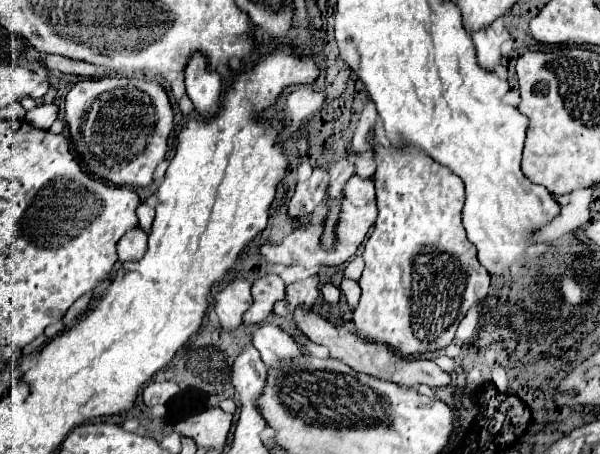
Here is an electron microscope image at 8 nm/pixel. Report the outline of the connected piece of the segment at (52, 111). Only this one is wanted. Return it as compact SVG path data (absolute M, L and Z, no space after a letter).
M56 102L50 103L50 105L38 105L36 109L32 109L32 111L26 113L24 121L30 123L32 127L36 127L36 129L44 129L46 131L56 121L58 114L59 106Z

